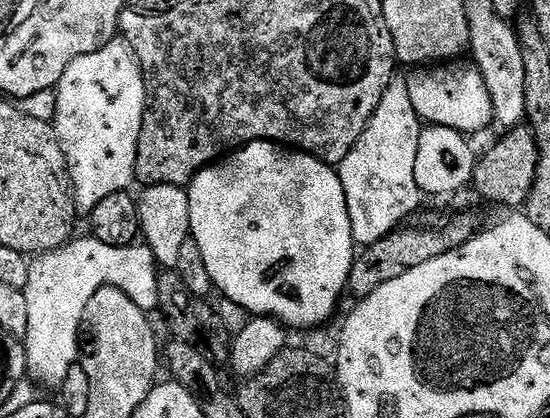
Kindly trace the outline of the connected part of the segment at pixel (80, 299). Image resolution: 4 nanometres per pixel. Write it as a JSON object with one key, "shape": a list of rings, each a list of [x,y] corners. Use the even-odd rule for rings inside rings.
{"shape":[[[93,236],[74,238],[58,250],[37,253],[30,261],[26,286],[22,289],[29,311],[27,332],[22,343],[27,350],[28,376],[32,382],[58,390],[66,380],[67,371],[79,361],[79,338],[86,306],[100,288],[112,287],[122,290],[140,309],[152,312],[159,307],[159,271],[153,251],[148,245],[137,242],[130,247],[110,247]]]}

